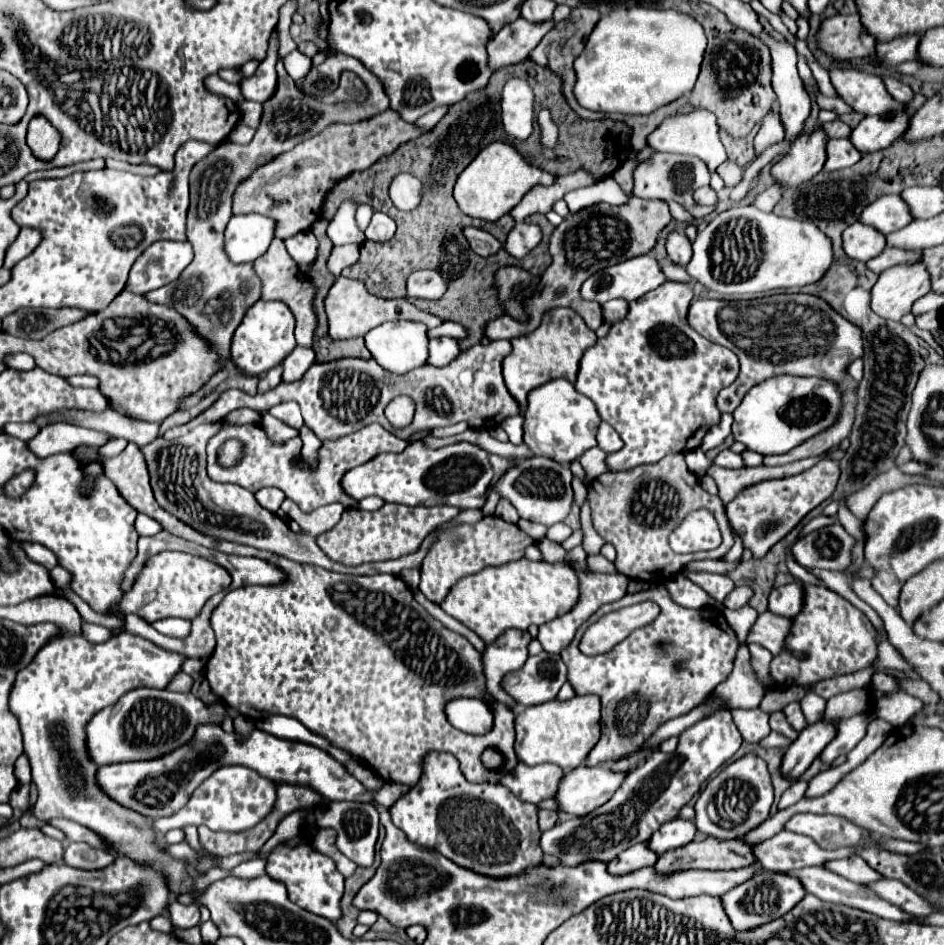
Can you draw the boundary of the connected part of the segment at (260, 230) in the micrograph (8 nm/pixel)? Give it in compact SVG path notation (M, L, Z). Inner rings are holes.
M260 214L232 216L224 230L224 250L236 264L260 258L274 238L274 222Z

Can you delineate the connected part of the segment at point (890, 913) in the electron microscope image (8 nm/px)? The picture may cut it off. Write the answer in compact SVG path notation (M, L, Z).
M824 866L788 870L784 874L798 878L800 884L804 886L804 890L808 894L816 894L820 900L854 906L854 908L872 912L872 914L876 914L880 918L888 918L888 920L908 920L908 922L914 920L912 914L902 912L898 906L874 896L872 890L852 884L850 880L826 870Z

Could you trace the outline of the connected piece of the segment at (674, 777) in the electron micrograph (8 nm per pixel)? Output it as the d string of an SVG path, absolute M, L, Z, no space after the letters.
M728 710L712 712L712 716L698 720L694 726L686 728L680 734L680 744L674 754L650 754L644 764L640 764L636 770L632 770L626 776L620 790L604 806L596 808L588 816L574 816L562 824L556 824L548 832L542 832L542 838L540 838L542 852L556 856L558 862L564 866L584 864L584 860L602 860L604 864L610 862L612 858L616 858L620 852L628 850L630 846L646 842L664 822L674 820L678 816L678 810L690 802L690 798L702 788L702 784L714 772L718 772L718 768L726 760L730 760L734 756L734 752L740 748L740 744L742 744L742 736L740 736L736 724L732 724L730 712Z

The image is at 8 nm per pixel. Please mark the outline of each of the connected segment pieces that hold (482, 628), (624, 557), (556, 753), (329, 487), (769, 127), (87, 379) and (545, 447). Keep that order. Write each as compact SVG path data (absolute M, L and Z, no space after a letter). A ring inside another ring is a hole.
M528 558L512 560L510 564L488 566L468 578L460 578L440 602L440 608L464 622L486 644L498 638L508 628L526 630L530 624L542 626L570 612L580 598L580 580L568 562L534 562Z
M668 454L664 460L656 464L642 464L624 472L604 472L588 486L588 504L592 510L592 522L596 532L616 548L616 568L628 578L646 580L646 582L662 582L670 574L680 572L690 560L696 558L722 558L734 544L730 524L718 496L704 492L698 484L698 478L688 470L684 462L684 454ZM706 508L714 514L720 532L722 544L716 550L706 554L676 554L668 550L670 532L684 520L684 516L692 510Z
M574 696L572 700L552 700L540 706L524 708L516 714L516 744L514 750L520 762L528 766L552 762L564 770L584 764L592 744L600 740L600 698Z
M370 424L350 436L336 440L336 442L324 442L320 448L320 466L318 466L318 470L312 472L312 470L308 470L308 466L304 462L300 462L298 466L290 464L290 460L302 448L300 438L292 438L286 444L272 444L260 426L228 426L228 428L220 430L208 442L208 450L206 450L208 452L208 476L212 476L212 480L216 480L216 482L234 482L253 493L258 492L264 486L278 486L290 500L294 500L300 506L302 512L312 512L312 510L326 506L330 502L350 502L350 506L354 508L354 506L358 506L358 502L350 496L344 496L344 490L340 486L344 472L372 460L380 452L402 452L406 446L408 446L406 440L396 438L388 430L380 428L380 424ZM232 438L240 440L244 444L244 460L240 460L240 464L236 464L236 468L220 468L216 454L220 450L220 444L224 444L226 440L232 440Z
M774 106L762 120L760 130L754 138L754 148L760 154L764 148L768 148L774 142L780 142L784 138L784 126L780 124L780 116L778 116L778 108Z
M82 375L82 376L71 376L66 380L75 387L92 387L97 388L99 381L94 376Z
M564 378L550 380L542 388L534 388L528 394L528 408L524 416L524 442L536 456L546 456L556 462L568 464L578 456L596 446L596 430L600 416L590 398L576 392L574 384Z

